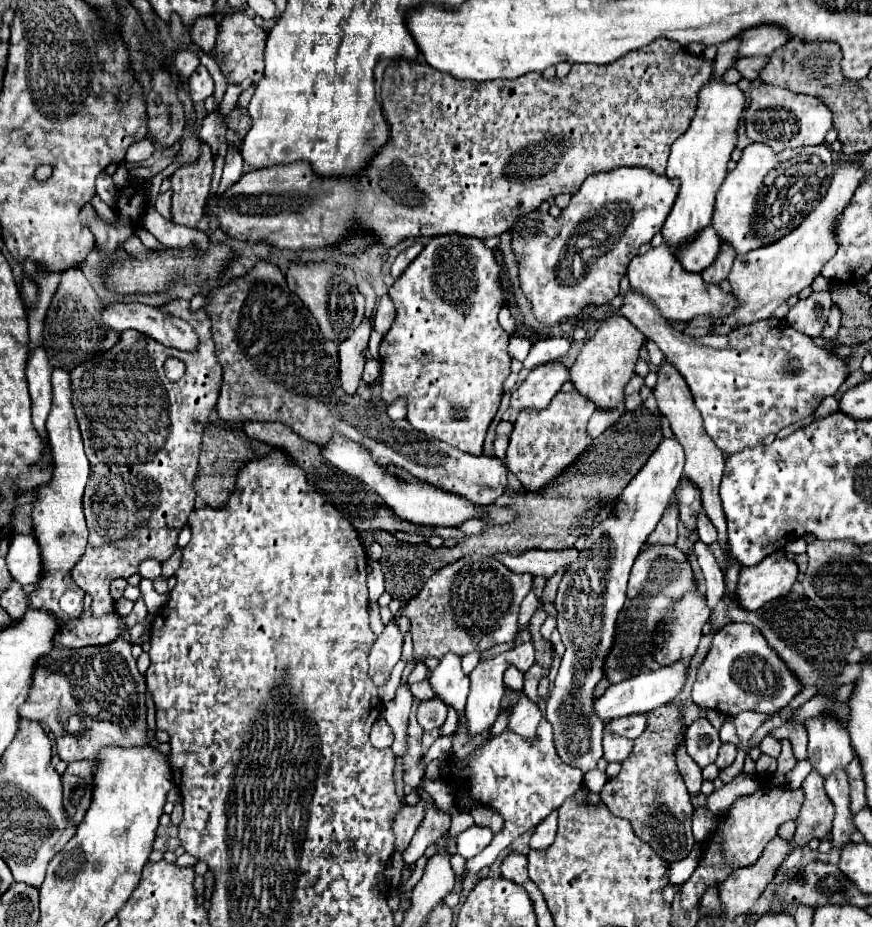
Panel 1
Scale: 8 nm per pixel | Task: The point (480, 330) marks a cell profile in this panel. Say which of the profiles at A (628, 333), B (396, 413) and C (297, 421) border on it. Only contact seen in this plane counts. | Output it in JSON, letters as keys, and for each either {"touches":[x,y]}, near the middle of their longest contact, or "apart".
{"A":"apart","B":{"touches":[404,400]},"C":{"touches":[441,440]}}

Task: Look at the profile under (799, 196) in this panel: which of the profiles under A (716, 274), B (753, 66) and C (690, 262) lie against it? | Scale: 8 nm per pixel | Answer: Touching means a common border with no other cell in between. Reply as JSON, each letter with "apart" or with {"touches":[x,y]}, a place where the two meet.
{"A":{"touches":[730,244]},"B":"apart","C":{"touches":[716,231]}}

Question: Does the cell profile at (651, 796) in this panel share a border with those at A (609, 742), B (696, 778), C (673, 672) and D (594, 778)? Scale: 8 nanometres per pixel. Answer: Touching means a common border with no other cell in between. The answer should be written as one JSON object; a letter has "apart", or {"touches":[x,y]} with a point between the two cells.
{"A":{"touches":[629,752]},"B":{"touches":[679,770]},"C":{"touches":[657,707]},"D":{"touches":[603,786]}}

